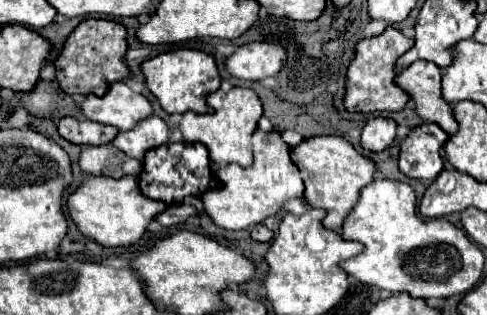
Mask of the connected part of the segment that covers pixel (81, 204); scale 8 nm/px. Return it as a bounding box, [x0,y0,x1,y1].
[67,176,165,246]

